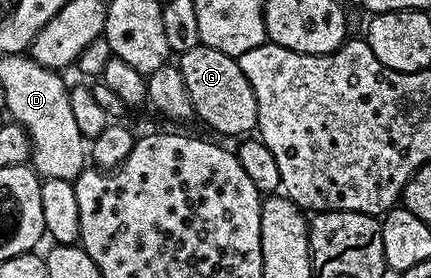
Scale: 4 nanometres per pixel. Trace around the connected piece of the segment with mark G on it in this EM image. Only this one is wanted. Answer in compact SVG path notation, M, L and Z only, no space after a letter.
M200 43L193 50L178 53L177 67L181 70L181 78L185 78L185 90L189 90L198 119L203 119L213 131L223 136L243 138L256 131L257 98L253 86L249 86L249 78L241 74L236 57Z

